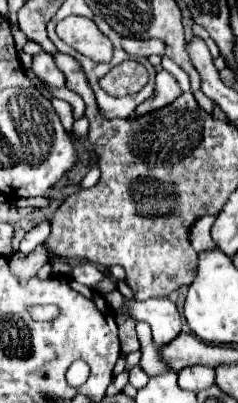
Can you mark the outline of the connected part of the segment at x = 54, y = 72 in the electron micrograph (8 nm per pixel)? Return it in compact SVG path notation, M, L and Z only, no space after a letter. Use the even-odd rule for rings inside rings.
M40 52L32 58L32 72L52 86L64 86L64 74L60 74L54 58L48 52Z

